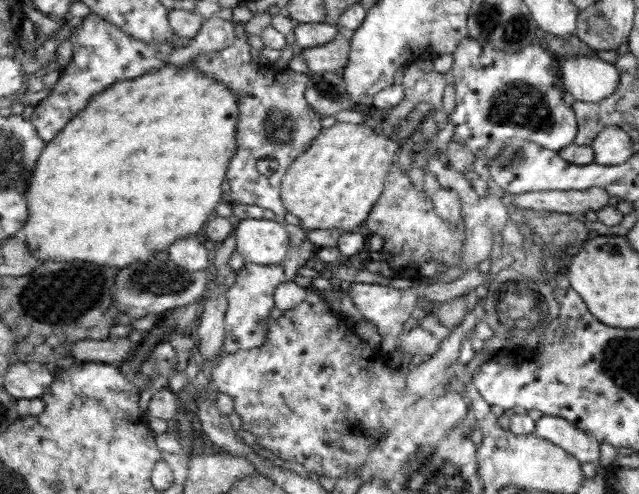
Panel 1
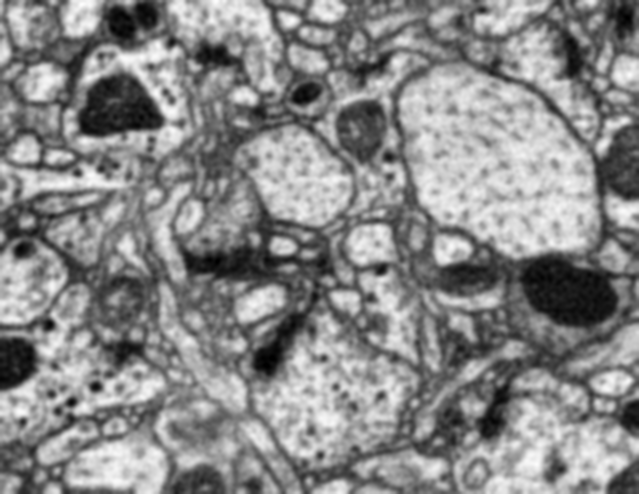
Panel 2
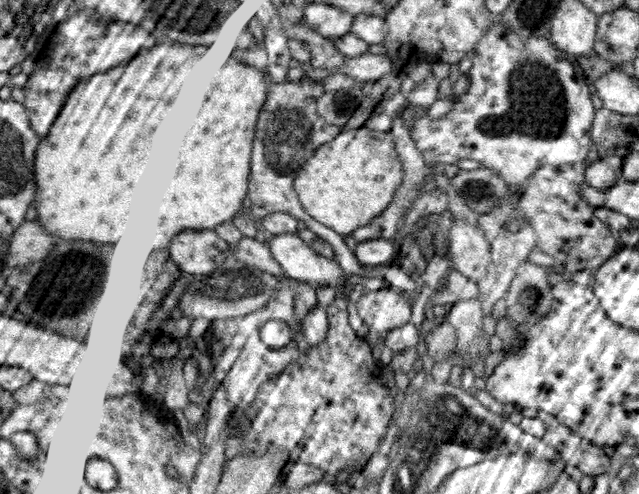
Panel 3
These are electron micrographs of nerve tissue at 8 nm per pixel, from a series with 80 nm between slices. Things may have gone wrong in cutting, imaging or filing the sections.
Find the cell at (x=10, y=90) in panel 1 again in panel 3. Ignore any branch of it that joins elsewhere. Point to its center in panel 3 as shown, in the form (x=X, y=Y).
(x=0, y=55)

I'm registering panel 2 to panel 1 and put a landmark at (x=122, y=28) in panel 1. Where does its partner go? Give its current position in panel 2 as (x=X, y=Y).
(x=516, y=28)

